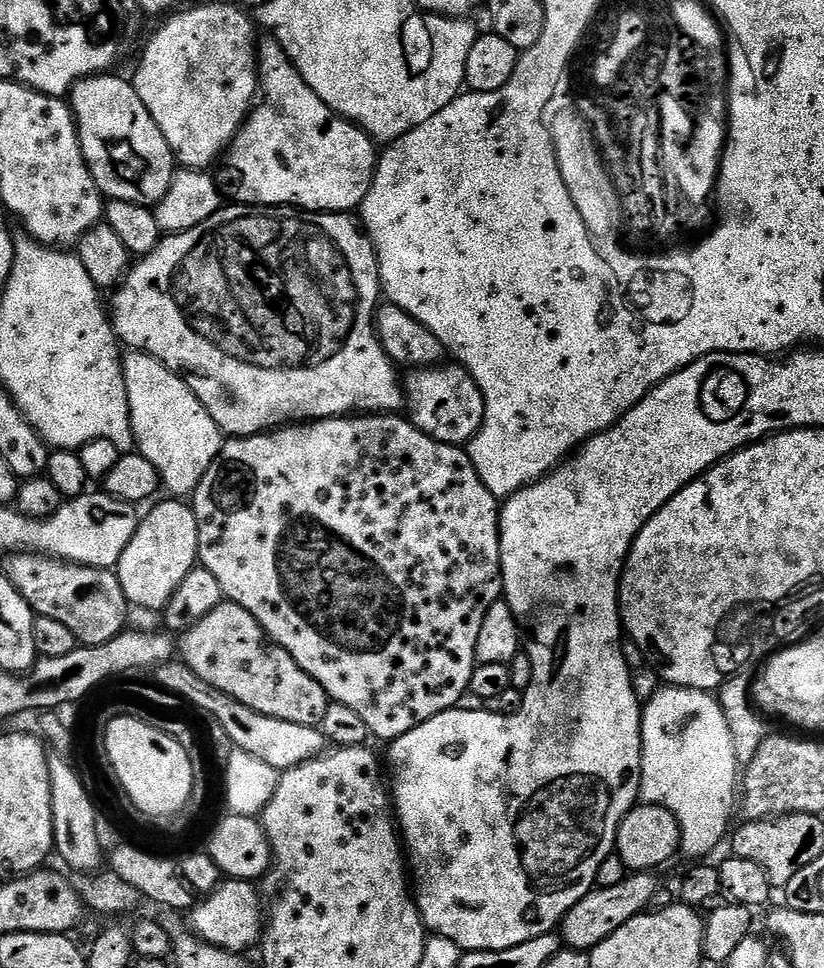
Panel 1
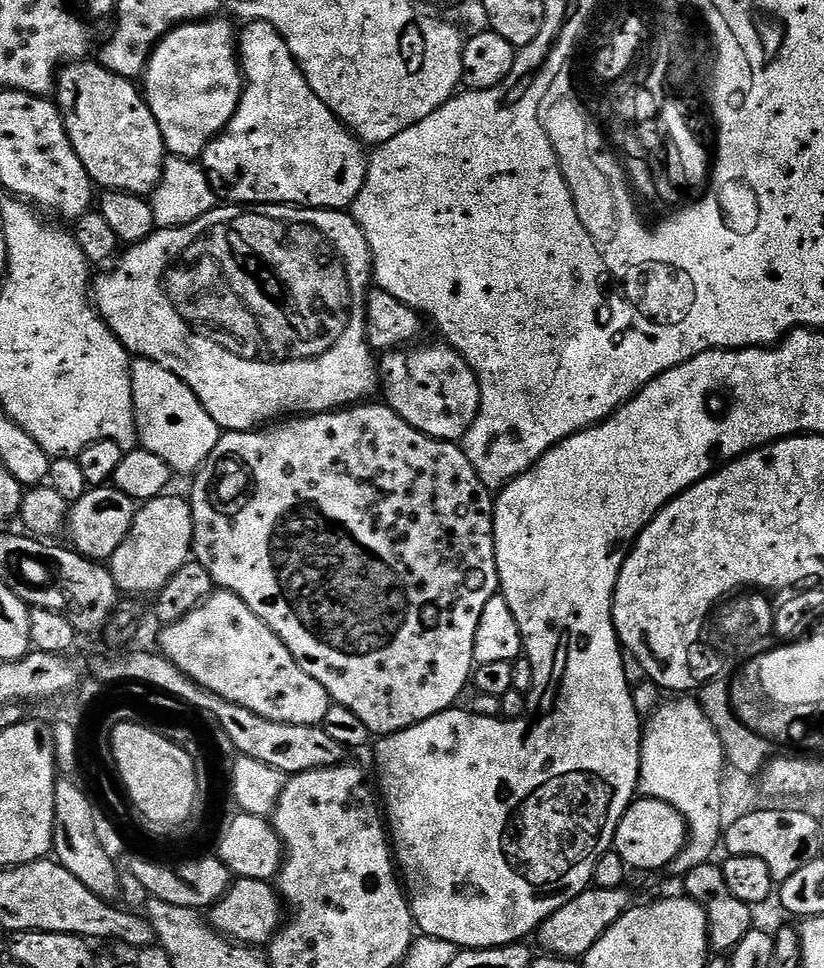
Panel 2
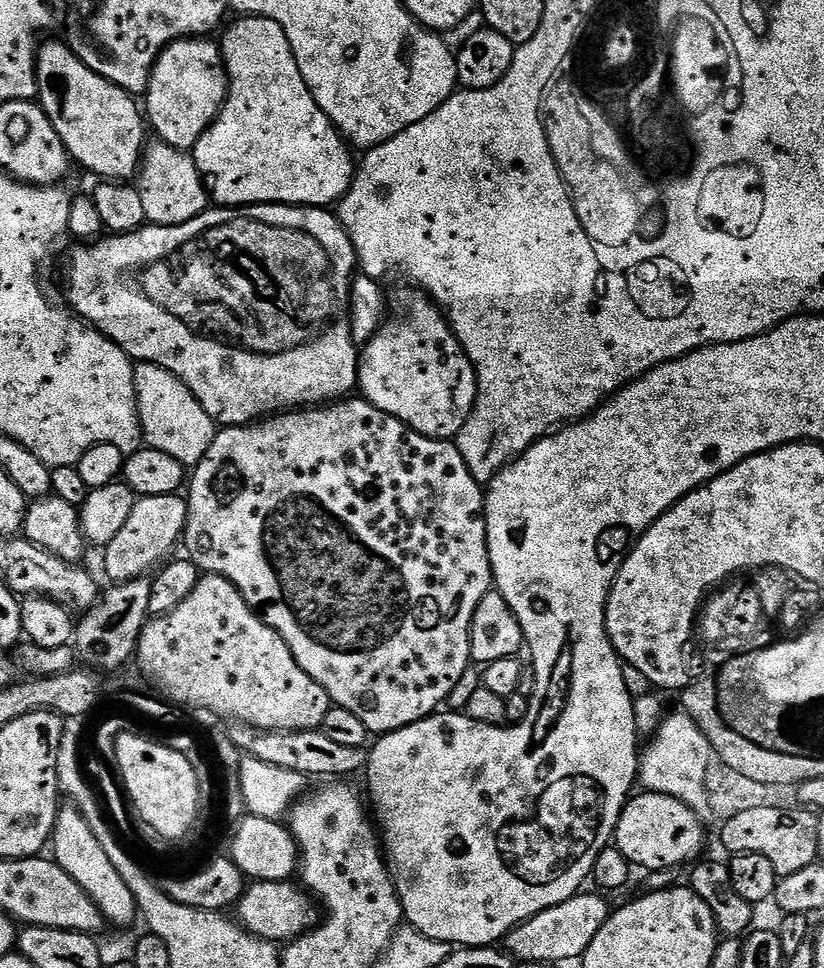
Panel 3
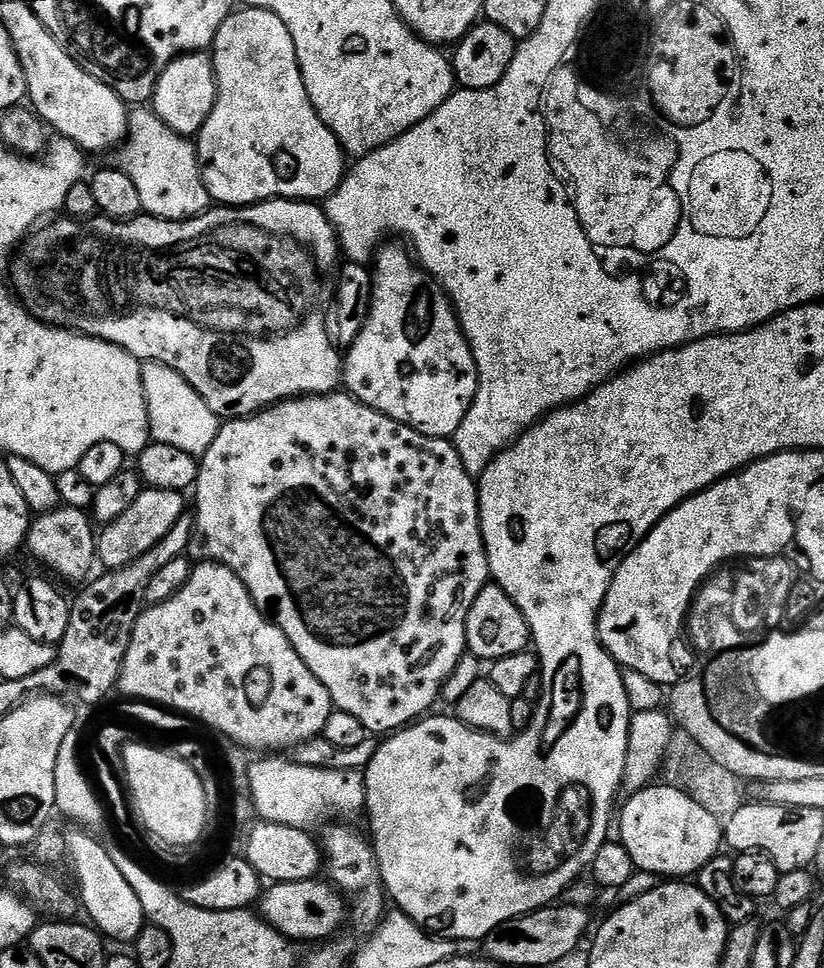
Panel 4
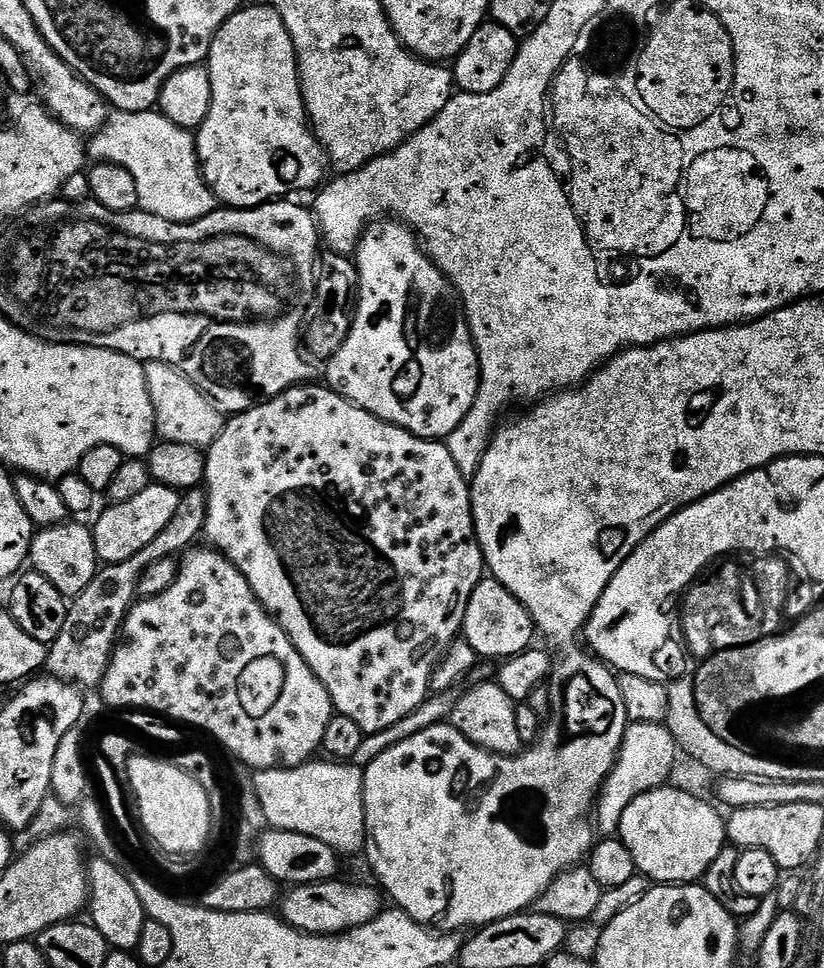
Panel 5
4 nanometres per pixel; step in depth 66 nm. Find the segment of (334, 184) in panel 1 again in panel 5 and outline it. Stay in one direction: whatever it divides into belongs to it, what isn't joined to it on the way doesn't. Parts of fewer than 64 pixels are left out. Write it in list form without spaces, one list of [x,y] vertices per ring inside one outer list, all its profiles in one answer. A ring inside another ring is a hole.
[[[256,2],[253,8],[241,7],[230,19],[216,31],[216,36],[212,39],[212,45],[208,51],[206,67],[210,74],[210,90],[212,91],[212,101],[210,102],[210,114],[200,124],[195,133],[196,154],[200,158],[200,172],[204,175],[204,180],[208,184],[208,189],[215,194],[217,201],[221,205],[229,208],[257,208],[260,204],[267,204],[281,198],[291,197],[291,192],[308,192],[319,189],[325,183],[324,168],[326,169],[326,153],[320,147],[320,139],[316,137],[311,124],[308,123],[308,111],[304,105],[304,95],[300,89],[300,67],[296,65],[296,51],[294,42],[290,38],[290,30],[286,30],[286,22],[275,12],[273,8],[268,8],[263,2]]]

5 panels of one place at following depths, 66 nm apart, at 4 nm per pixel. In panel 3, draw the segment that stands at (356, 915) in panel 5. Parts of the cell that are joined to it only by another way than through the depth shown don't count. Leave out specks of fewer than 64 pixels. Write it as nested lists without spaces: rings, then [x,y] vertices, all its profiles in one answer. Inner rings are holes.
[[[258,880],[249,883],[240,899],[239,912],[239,923],[251,936],[273,942],[291,942],[299,936],[305,936],[322,919],[317,901],[299,883],[286,880]]]

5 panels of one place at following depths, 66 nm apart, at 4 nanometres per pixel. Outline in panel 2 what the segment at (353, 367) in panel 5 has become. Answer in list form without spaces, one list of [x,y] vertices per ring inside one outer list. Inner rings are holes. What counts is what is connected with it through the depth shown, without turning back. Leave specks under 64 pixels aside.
[[[437,342],[429,348],[416,347],[420,346],[412,346],[407,350],[393,350],[379,361],[378,384],[382,392],[384,388],[383,403],[394,409],[410,426],[414,426],[414,430],[430,438],[463,441],[465,434],[468,433],[468,427],[472,425],[480,409],[480,387],[474,370],[446,343]]]

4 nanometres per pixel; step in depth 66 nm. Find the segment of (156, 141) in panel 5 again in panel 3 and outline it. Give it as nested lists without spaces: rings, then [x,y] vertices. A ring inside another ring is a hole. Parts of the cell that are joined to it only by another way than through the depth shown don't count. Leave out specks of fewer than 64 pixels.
[[[163,142],[155,143],[147,145],[138,173],[138,187],[142,194],[142,206],[146,209],[146,221],[162,226],[190,222],[195,216],[201,216],[210,204],[204,179],[200,177],[196,162],[187,151],[171,148]]]

